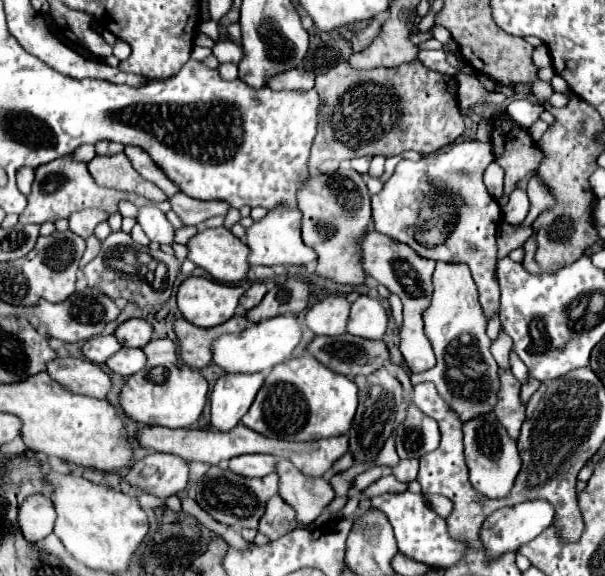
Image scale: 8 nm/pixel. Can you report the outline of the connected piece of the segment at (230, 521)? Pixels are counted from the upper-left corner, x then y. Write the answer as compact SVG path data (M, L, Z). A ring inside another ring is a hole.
M211 466L195 486L195 500L209 516L213 516L221 524L227 524L231 528L257 528L269 498L273 498L277 492L279 476L275 472L265 478L245 478L231 470Z

